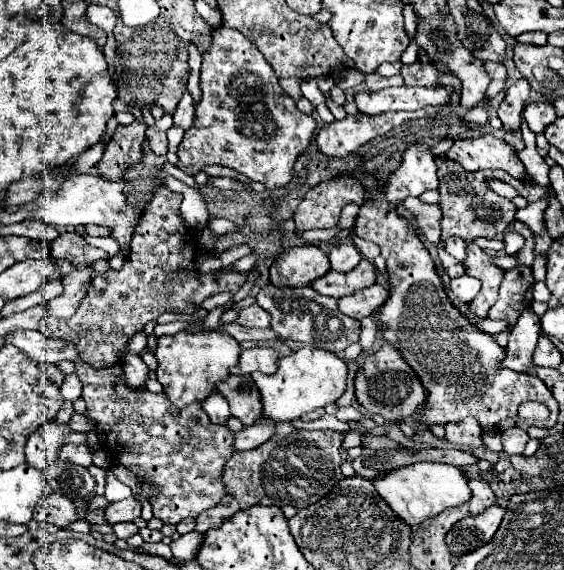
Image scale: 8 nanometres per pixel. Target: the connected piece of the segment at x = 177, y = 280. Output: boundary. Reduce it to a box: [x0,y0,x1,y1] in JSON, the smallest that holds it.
[40,187,246,369]

